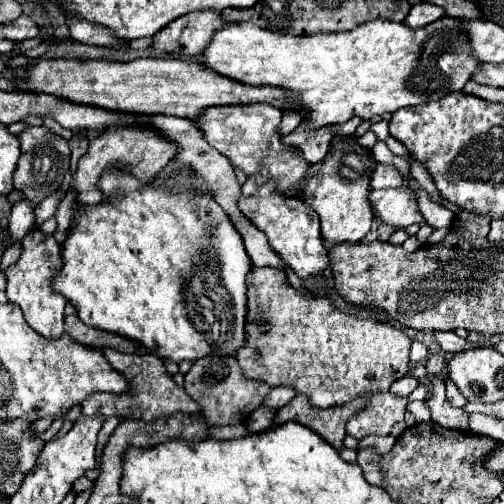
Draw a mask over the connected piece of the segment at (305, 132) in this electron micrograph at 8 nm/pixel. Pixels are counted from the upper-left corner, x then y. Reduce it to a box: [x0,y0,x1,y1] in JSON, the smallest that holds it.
[282,117,362,163]

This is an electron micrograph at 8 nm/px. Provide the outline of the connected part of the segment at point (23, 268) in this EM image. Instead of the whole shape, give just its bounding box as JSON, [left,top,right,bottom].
[4,229,66,339]

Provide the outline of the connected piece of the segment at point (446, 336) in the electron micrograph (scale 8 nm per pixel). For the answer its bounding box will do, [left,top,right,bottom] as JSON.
[434,331,480,353]

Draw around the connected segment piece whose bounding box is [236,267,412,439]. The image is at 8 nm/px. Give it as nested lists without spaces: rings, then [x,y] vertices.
[[[252,267],[250,285],[248,285],[248,321],[246,321],[246,347],[236,355],[238,365],[246,379],[268,383],[270,387],[288,385],[296,393],[302,393],[310,399],[312,407],[330,409],[336,405],[346,405],[356,397],[368,397],[368,403],[362,411],[352,415],[346,423],[346,433],[364,439],[366,435],[390,435],[394,423],[404,421],[408,399],[392,395],[390,385],[408,375],[410,361],[410,339],[404,331],[394,329],[390,323],[378,323],[374,319],[354,319],[346,313],[340,313],[328,299],[318,295],[302,295],[296,291],[286,277],[272,267]]]

